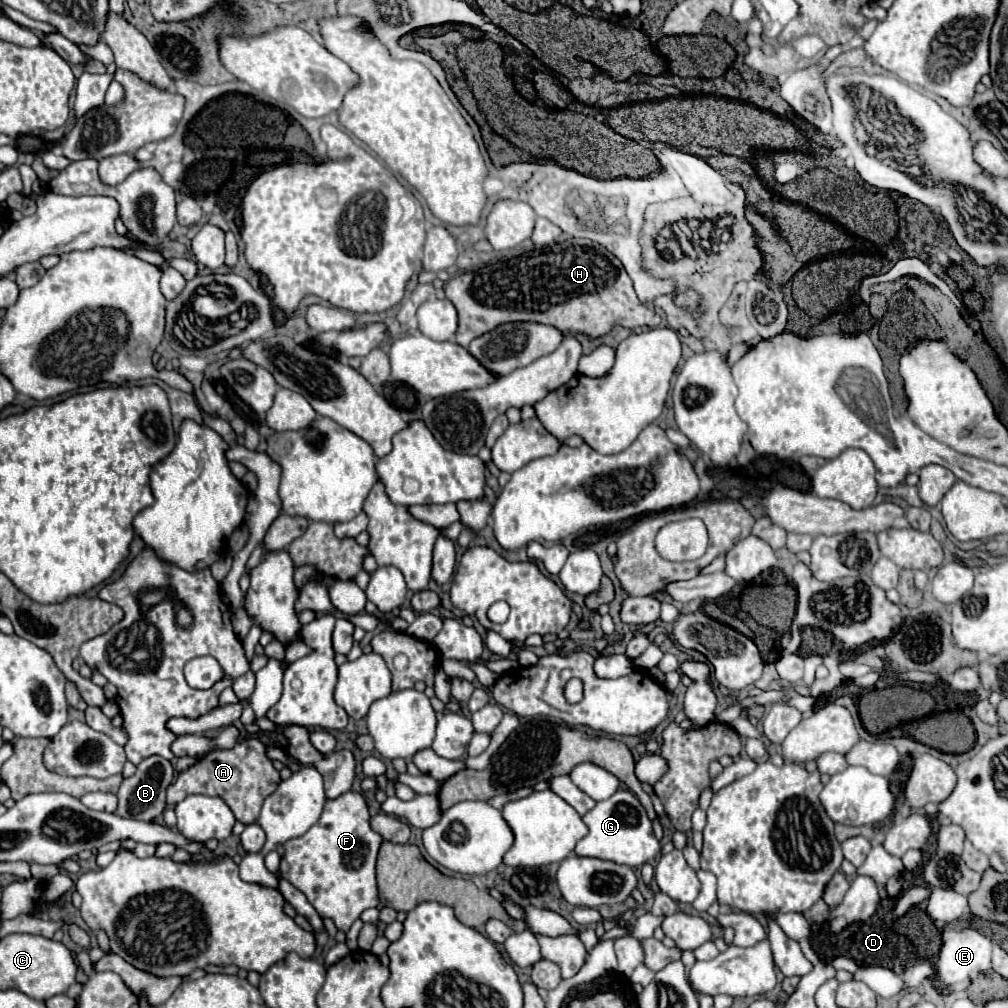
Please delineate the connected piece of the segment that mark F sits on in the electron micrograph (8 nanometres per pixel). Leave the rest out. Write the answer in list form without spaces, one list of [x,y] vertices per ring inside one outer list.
[[[346,791],[338,799],[326,799],[320,819],[302,837],[284,843],[286,853],[278,873],[306,895],[322,919],[328,917],[338,929],[348,931],[364,909],[380,903],[374,867],[382,841],[382,835],[370,827],[362,793]]]

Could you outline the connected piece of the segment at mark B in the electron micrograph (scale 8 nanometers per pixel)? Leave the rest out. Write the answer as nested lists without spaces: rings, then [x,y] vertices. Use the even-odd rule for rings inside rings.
[[[150,755],[146,759],[142,759],[136,765],[136,773],[128,779],[122,781],[120,791],[118,791],[118,809],[116,813],[120,817],[128,817],[128,819],[138,819],[138,821],[154,821],[162,815],[162,811],[166,809],[166,789],[172,785],[174,781],[174,767],[168,759],[162,759],[160,755]]]

